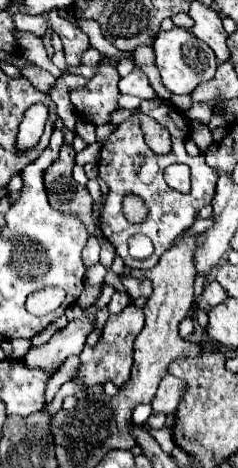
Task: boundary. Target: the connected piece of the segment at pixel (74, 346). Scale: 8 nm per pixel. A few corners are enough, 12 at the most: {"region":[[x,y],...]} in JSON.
{"region":[[103,285],[83,315],[25,355],[29,367],[49,375],[69,355],[81,355],[97,311],[109,305],[115,287]]}

